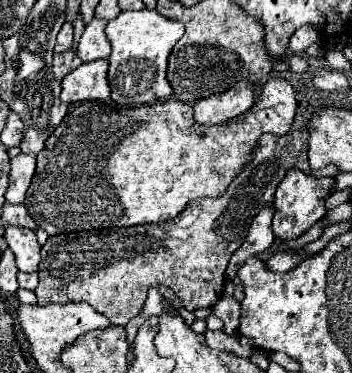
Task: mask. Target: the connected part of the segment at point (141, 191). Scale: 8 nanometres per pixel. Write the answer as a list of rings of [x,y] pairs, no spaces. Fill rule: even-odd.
[[[270,79],[262,85],[262,93],[256,97],[256,107],[248,113],[224,125],[208,127],[193,123],[192,105],[178,99],[142,107],[118,107],[104,101],[78,103],[68,111],[68,117],[64,117],[56,127],[48,145],[38,155],[36,177],[32,179],[24,205],[48,235],[82,229],[132,227],[174,219],[194,199],[222,197],[236,175],[248,165],[248,161],[252,161],[252,151],[264,133],[286,135],[290,131],[296,107],[296,93],[284,79]]]

